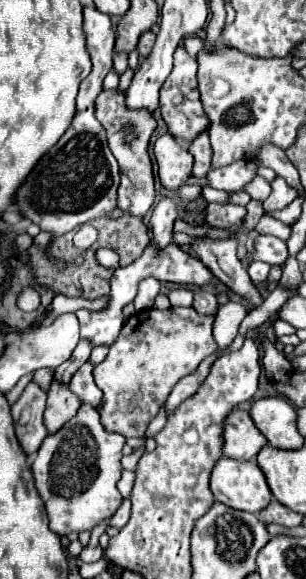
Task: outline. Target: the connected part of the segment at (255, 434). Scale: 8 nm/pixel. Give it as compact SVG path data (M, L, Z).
M235 408L225 418L223 454L237 460L253 460L267 444L265 436L255 428L249 412Z

